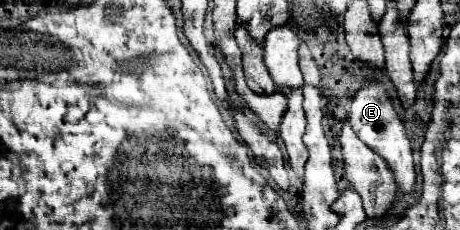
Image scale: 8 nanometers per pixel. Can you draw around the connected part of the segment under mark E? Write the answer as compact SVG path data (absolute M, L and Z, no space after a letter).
M367 81L353 97L351 107L349 107L349 121L353 125L353 131L357 133L357 137L369 145L371 149L375 149L385 161L387 165L393 169L395 173L395 181L403 191L413 191L413 183L415 183L415 165L413 165L413 157L411 157L411 143L405 131L403 121L399 119L395 107L393 107L393 99L389 97L387 89L383 83L379 81Z

